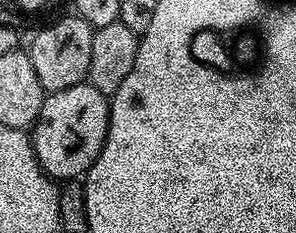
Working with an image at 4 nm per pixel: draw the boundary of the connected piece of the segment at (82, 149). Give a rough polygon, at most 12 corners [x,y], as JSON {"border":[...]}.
{"border":[[91,82],[45,95],[31,129],[44,171],[83,177],[108,141]]}

